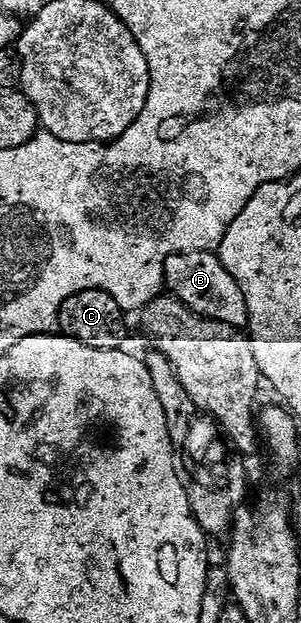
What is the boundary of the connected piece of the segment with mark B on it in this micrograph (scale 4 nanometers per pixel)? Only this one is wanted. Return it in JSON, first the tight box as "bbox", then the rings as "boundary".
{"bbox":[162,250,250,328],"boundary":[[[177,250],[169,254],[162,265],[162,281],[165,289],[199,319],[223,322],[235,328],[247,325],[250,313],[244,292],[240,292],[240,284],[236,284],[232,272],[224,268],[214,250]]]}

